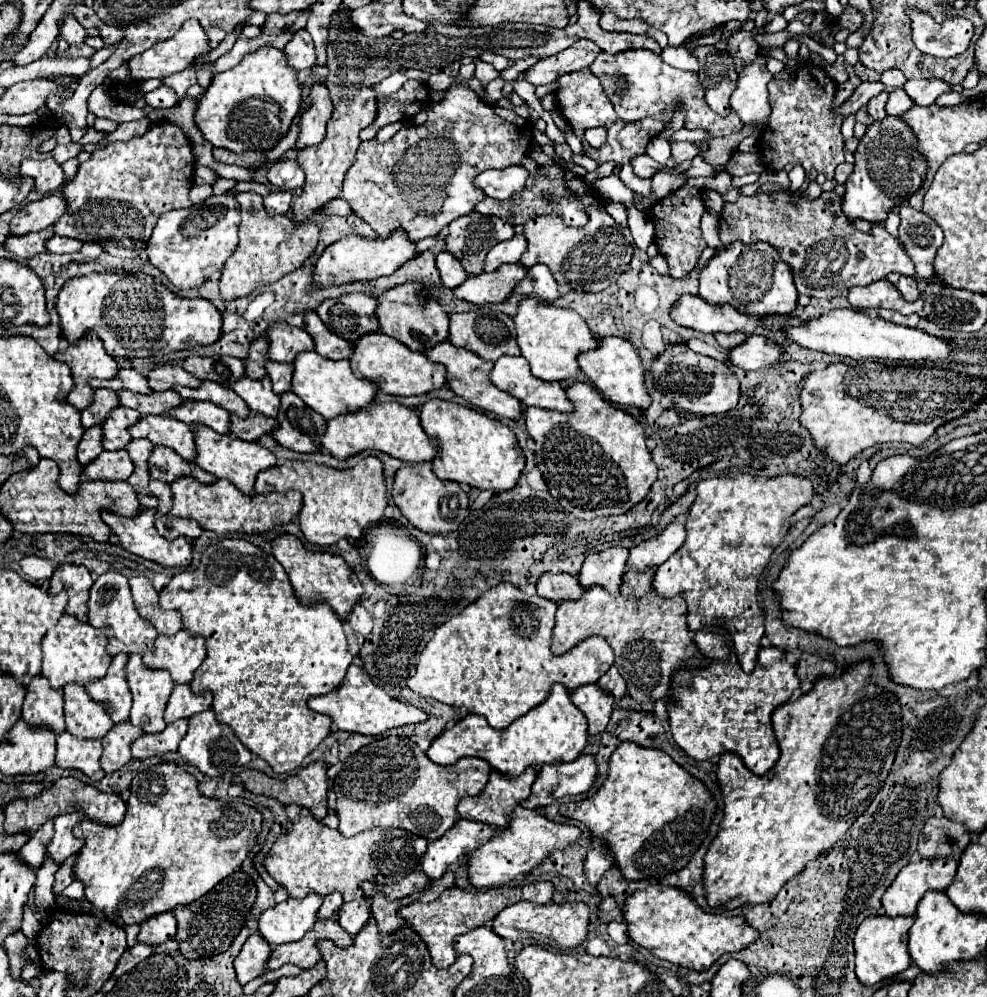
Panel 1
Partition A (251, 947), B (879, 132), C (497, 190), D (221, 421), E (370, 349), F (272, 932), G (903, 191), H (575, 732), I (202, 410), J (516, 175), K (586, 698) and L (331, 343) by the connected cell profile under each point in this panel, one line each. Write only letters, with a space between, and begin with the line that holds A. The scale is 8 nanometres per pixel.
A
B G
C J
D I
E
F
H
K
L

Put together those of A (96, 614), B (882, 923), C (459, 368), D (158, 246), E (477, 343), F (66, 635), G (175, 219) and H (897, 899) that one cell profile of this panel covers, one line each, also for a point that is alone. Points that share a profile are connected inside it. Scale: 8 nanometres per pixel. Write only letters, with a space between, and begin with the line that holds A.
A
B
C
D G
E
F
H

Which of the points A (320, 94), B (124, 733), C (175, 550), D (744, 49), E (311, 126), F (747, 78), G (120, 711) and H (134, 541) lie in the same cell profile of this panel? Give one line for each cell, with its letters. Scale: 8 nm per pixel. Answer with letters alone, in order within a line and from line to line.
A E
B
C H
D
F
G

